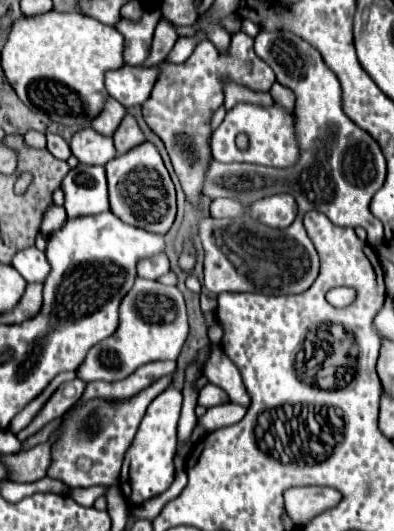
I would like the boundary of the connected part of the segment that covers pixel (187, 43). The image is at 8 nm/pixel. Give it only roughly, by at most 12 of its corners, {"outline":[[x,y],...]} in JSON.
{"outline":[[203,32],[195,38],[179,38],[165,62],[181,64],[193,52],[197,40],[205,38]]}

